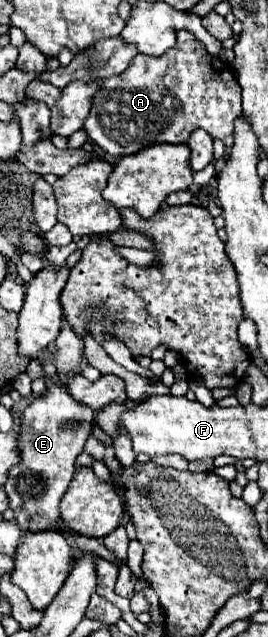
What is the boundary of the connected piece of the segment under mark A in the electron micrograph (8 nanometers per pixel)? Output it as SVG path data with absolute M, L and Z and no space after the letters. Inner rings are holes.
M179 31L175 47L167 53L159 57L139 53L125 73L109 77L103 83L101 91L93 97L85 129L89 139L109 155L125 157L151 145L184 143L195 129L202 128L213 139L224 142L227 161L234 142L233 128L239 117L243 117L241 87L235 81L233 69L219 57L209 55L189 31Z

